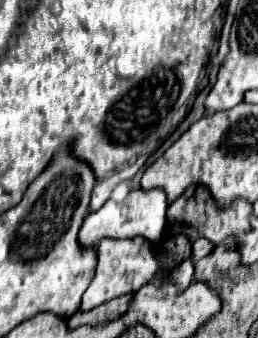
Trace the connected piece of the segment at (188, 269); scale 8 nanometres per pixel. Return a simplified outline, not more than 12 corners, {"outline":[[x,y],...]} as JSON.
{"outline":[[184,260],[178,266],[174,280],[178,284],[188,284],[194,276],[192,260]]}

